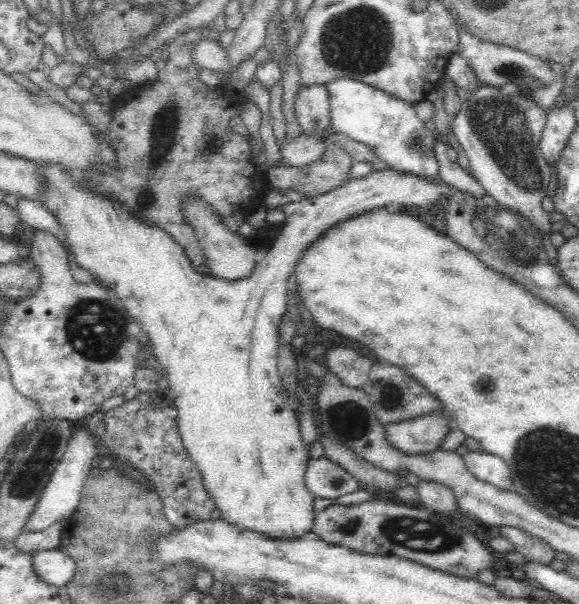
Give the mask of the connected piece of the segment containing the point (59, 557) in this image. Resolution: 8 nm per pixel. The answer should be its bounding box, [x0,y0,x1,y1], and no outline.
[32,548,75,588]

